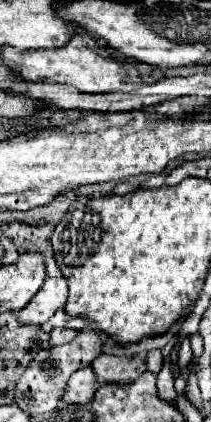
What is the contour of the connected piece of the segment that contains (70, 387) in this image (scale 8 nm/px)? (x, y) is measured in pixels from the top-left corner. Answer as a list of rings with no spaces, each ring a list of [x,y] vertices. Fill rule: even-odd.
[[[91,365],[83,367],[81,371],[73,373],[69,383],[67,383],[67,389],[65,389],[65,395],[63,399],[67,403],[81,403],[81,405],[87,405],[91,403],[95,391],[97,391],[97,375],[93,371]]]

